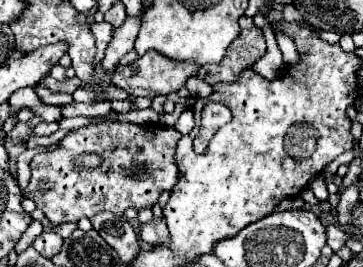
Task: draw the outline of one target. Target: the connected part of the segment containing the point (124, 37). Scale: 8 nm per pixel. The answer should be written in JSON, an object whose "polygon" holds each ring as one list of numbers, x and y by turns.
{"polygon":[[126,16,124,24,114,30,114,38,106,50,104,60,102,60,102,68,106,72,114,70,118,66,118,60,134,48,138,30,140,30,140,18,136,18,136,16]]}

